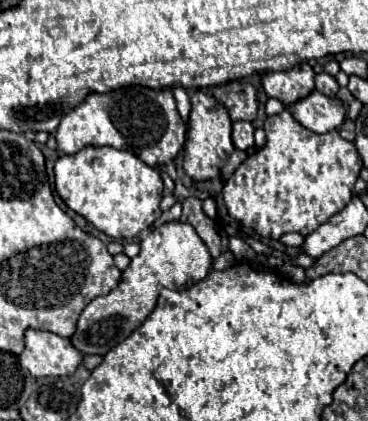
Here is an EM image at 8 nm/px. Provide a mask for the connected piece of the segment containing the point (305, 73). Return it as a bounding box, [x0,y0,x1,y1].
[262,62,314,106]

